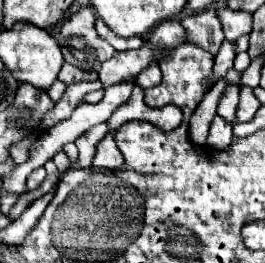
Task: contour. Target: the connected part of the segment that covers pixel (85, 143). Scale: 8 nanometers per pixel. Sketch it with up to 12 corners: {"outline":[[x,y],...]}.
{"outline":[[99,124],[75,144],[79,160],[73,168],[91,168],[97,144],[109,132]]}

